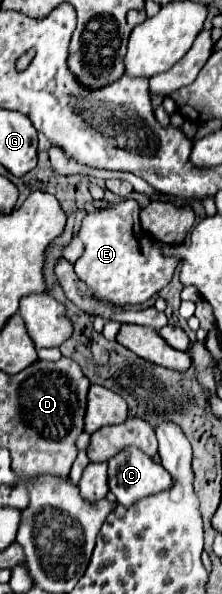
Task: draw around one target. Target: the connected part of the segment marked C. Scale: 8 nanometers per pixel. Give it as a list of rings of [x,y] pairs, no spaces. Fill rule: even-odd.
[[[126,448],[108,460],[108,484],[118,504],[130,508],[140,498],[168,490],[174,478],[138,448]]]

